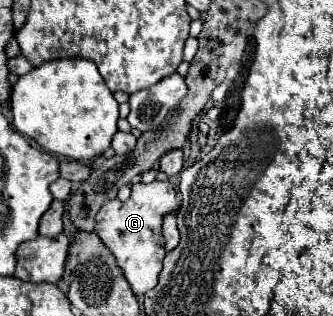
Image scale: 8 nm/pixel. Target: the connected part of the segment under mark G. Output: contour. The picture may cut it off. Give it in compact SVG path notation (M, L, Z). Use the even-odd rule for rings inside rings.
M169 181L137 183L131 187L131 197L121 203L119 199L105 201L95 217L95 233L103 245L113 253L117 265L121 267L125 279L129 281L135 295L143 295L157 285L157 277L163 267L165 239L161 233L161 219L165 213L179 209L179 197Z

